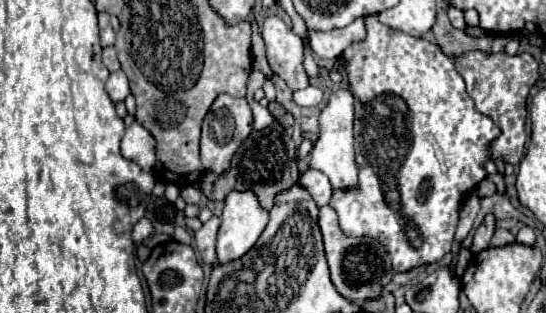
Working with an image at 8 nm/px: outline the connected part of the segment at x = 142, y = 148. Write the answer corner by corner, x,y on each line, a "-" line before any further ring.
133,121
123,139
121,139
121,155
129,161
141,165
143,171
153,171
155,167
155,139
151,133
137,121

